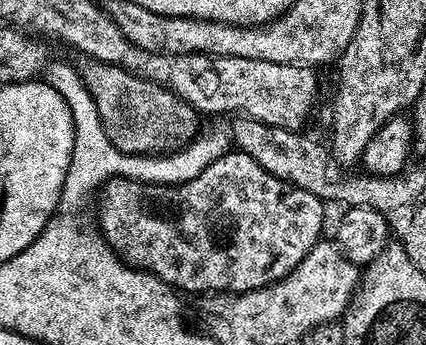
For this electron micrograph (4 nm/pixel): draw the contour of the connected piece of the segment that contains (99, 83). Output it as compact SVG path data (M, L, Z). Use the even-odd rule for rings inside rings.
M92 59L84 63L86 65L80 66L79 69L81 78L95 99L107 135L113 145L124 153L153 155L172 146L173 137L177 143L185 143L194 136L195 111L186 101L181 101L175 94L169 92L165 86L144 81L142 77L128 73L118 65L108 65Z

